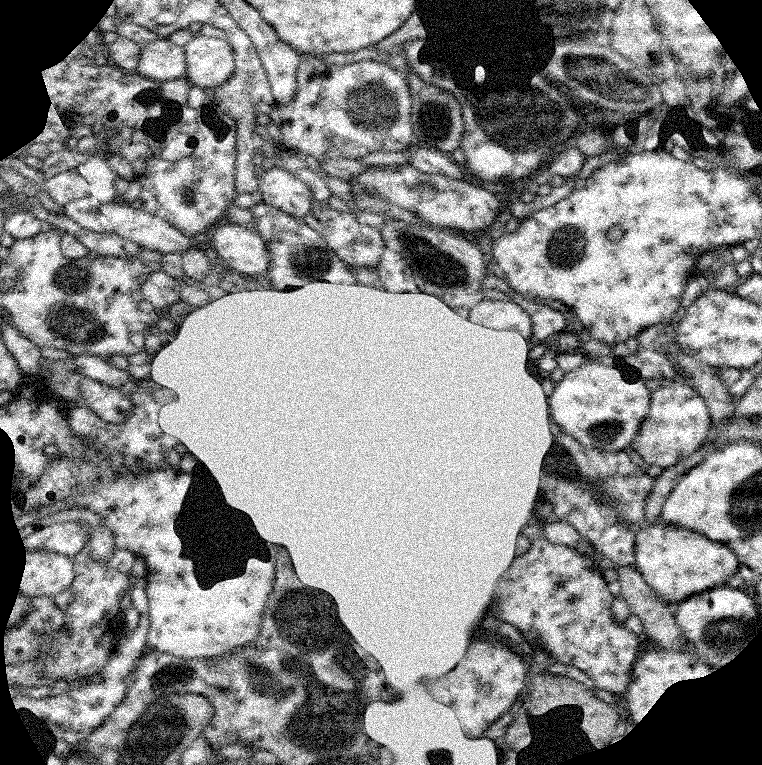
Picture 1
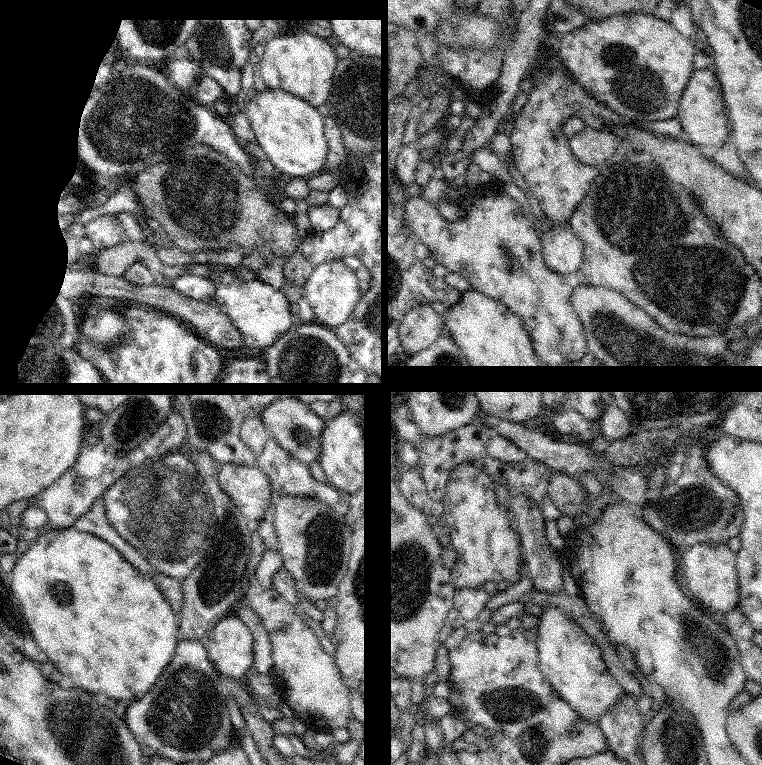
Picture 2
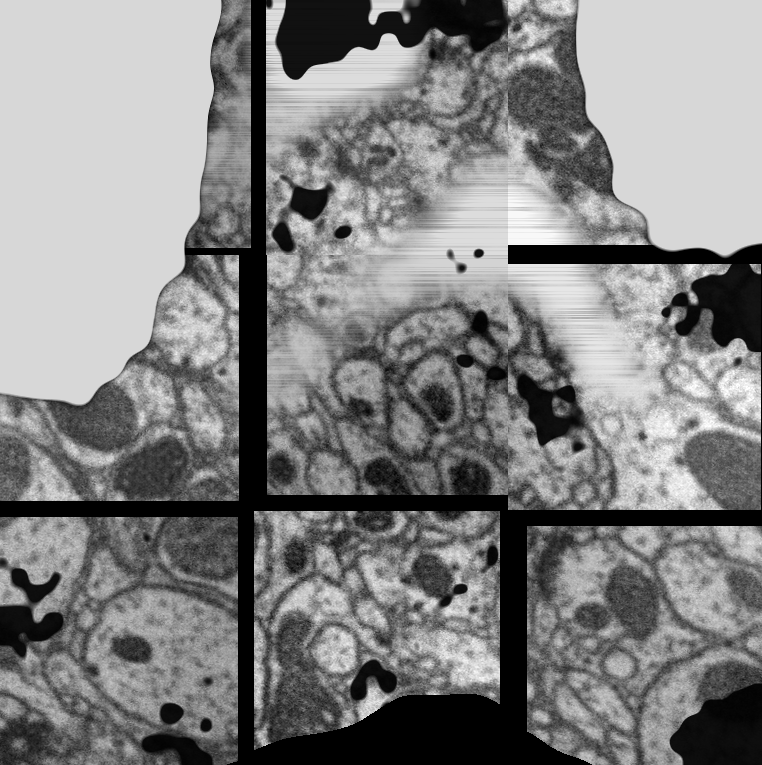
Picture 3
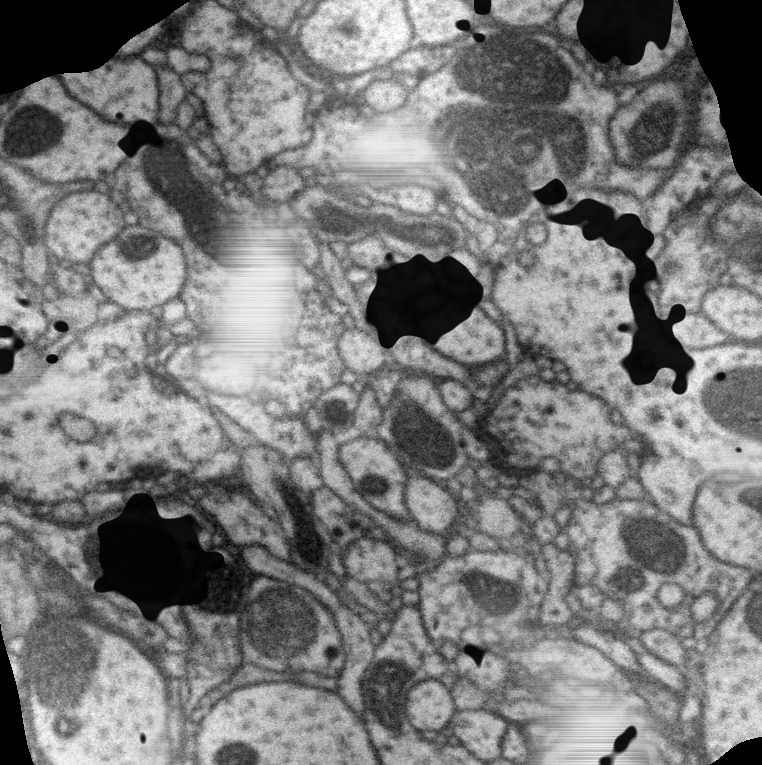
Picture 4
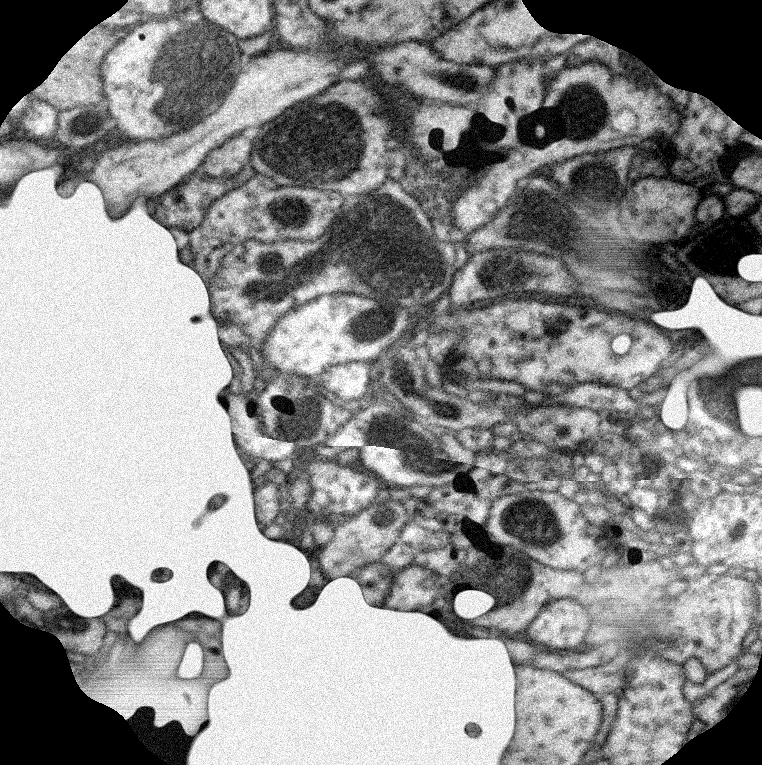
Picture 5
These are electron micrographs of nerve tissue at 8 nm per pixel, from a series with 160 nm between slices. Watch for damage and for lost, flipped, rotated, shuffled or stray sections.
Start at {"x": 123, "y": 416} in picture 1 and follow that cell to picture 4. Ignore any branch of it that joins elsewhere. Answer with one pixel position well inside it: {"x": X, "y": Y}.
{"x": 701, "y": 412}

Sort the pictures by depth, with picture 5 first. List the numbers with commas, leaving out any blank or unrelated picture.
5, 2, 3, 4, 1

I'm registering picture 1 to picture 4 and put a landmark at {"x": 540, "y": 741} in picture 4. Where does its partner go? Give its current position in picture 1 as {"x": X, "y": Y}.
{"x": 90, "y": 64}

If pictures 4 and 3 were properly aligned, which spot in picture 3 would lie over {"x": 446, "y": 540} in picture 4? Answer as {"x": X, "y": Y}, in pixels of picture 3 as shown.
{"x": 422, "y": 487}

